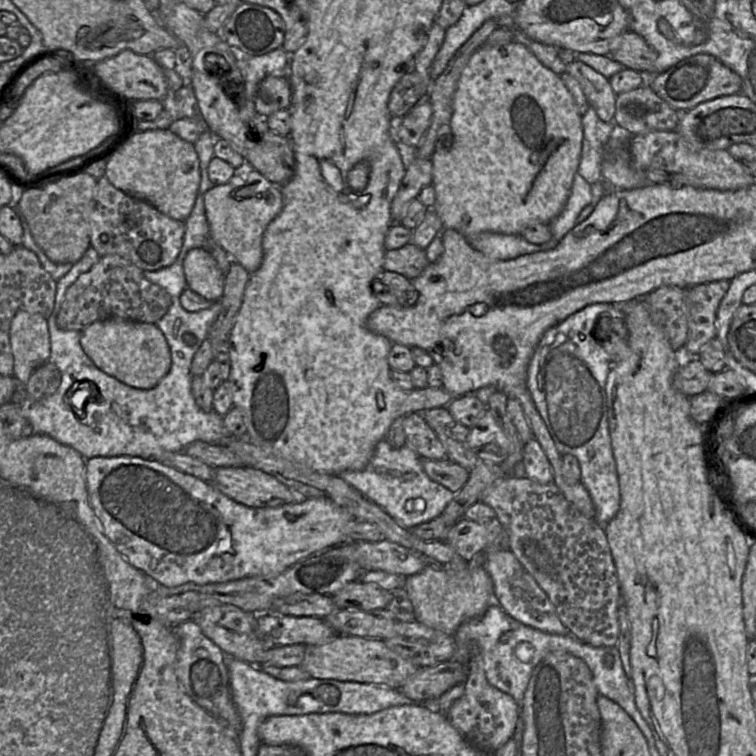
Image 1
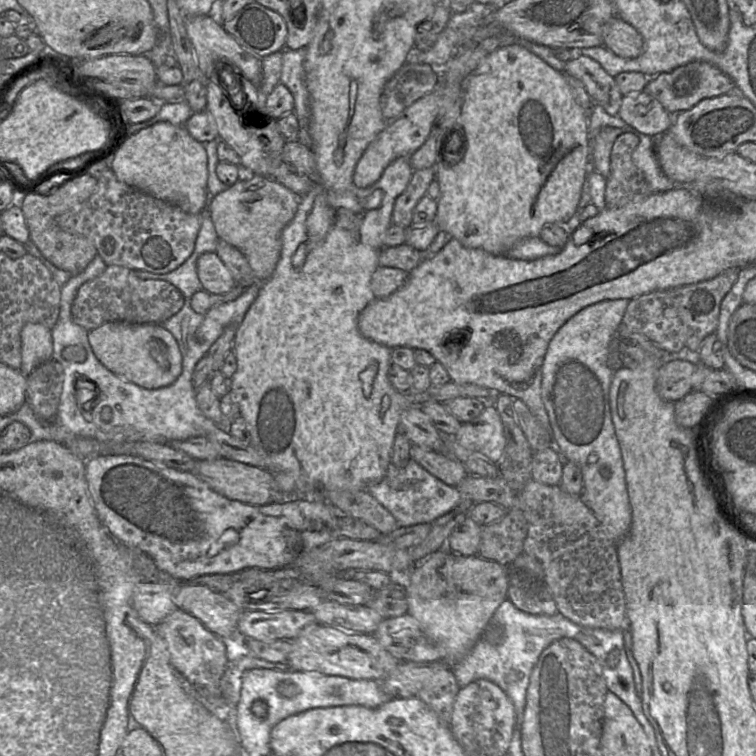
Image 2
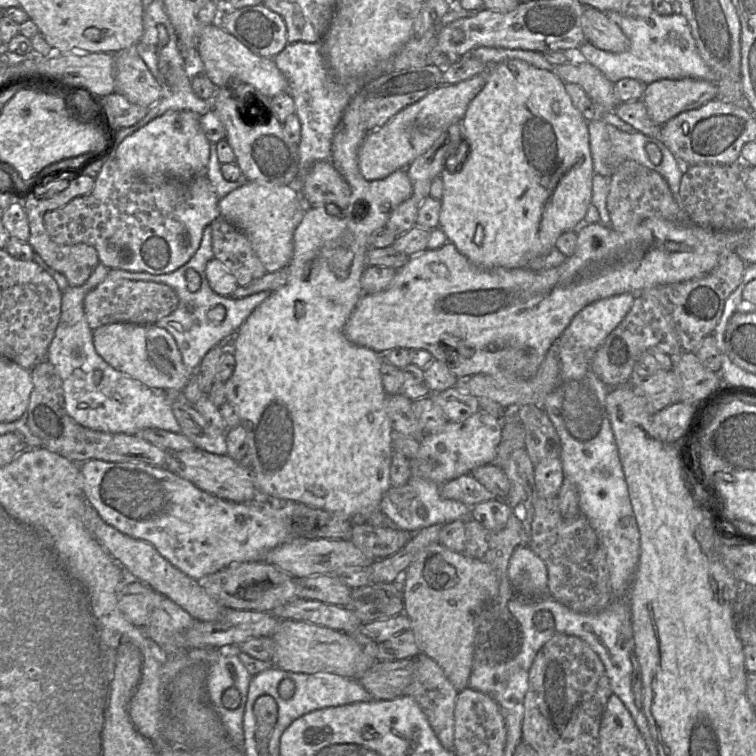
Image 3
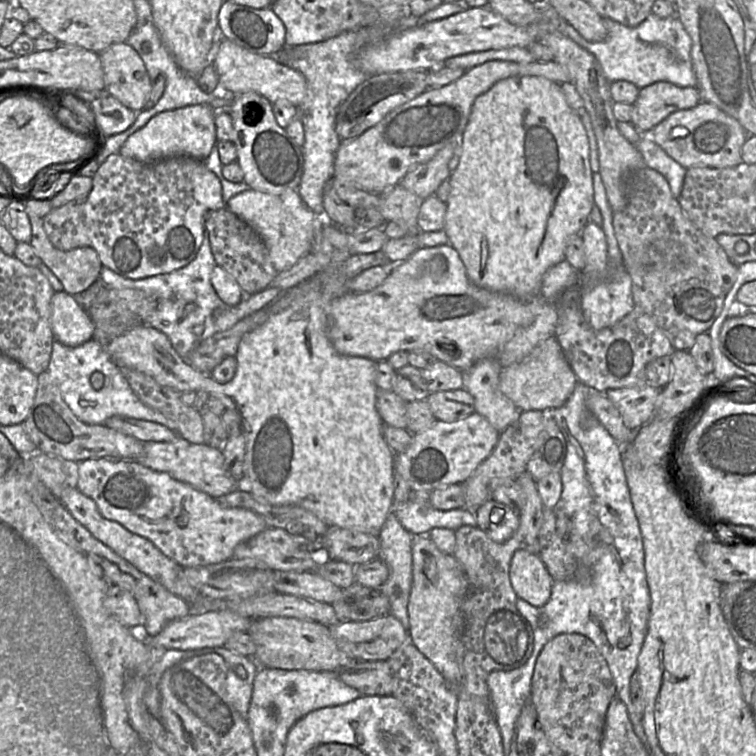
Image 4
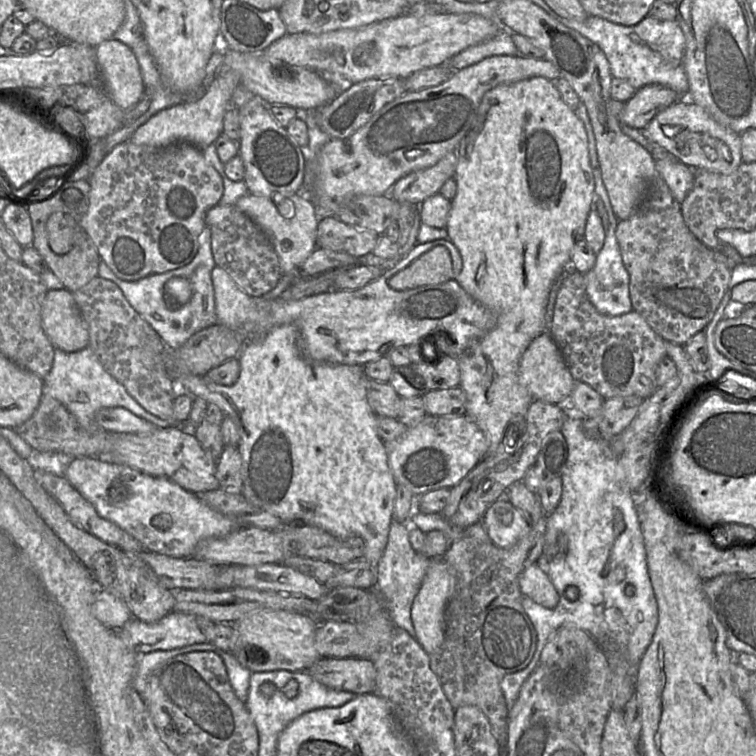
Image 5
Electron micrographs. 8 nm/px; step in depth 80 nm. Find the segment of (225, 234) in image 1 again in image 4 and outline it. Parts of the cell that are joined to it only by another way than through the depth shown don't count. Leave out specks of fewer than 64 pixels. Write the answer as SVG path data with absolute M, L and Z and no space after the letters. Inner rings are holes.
M250 188L230 198L226 203L226 208L247 222L261 237L269 260L278 273L290 269L312 249L316 218L318 217L304 204L296 189L287 189L281 194L271 195Z

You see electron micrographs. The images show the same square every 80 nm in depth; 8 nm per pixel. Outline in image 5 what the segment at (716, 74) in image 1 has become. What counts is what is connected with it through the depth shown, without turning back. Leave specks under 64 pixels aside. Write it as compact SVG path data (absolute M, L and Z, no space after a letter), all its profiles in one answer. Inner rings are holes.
M650 84L636 91L617 118L622 125L642 130L660 111L678 100L679 94L672 89Z

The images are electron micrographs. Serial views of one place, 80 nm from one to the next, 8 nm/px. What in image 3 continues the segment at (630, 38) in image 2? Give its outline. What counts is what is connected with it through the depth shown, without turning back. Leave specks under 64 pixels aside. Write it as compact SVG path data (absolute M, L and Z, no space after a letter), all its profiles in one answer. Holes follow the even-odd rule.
M584 7L581 27L587 41L598 49L623 53L630 47L630 40L620 27L596 8Z

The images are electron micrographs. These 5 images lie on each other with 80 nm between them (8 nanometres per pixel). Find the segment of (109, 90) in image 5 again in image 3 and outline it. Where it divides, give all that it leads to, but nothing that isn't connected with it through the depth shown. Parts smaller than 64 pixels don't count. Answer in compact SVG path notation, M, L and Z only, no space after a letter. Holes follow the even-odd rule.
M134 48L114 54L115 92L129 102L150 108L163 98L163 85L151 74Z

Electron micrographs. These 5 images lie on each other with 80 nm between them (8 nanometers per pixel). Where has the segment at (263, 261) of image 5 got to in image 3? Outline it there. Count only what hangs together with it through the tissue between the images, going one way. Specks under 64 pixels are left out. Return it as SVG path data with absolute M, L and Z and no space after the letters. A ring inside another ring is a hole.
M222 217L213 220L210 227L214 257L234 275L239 286L245 286L267 274L241 230Z

